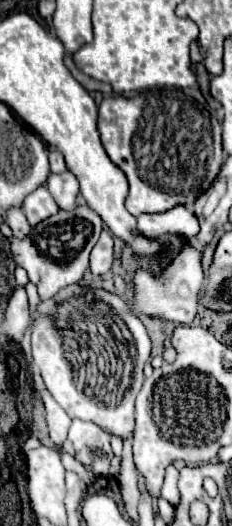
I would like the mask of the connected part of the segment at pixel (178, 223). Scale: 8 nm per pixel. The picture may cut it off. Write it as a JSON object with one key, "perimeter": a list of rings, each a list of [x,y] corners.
{"perimeter":[[[177,204],[171,210],[161,214],[141,214],[137,216],[137,226],[139,226],[139,232],[151,238],[177,234],[191,240],[199,234],[199,220],[193,208],[185,208],[183,204]]]}

